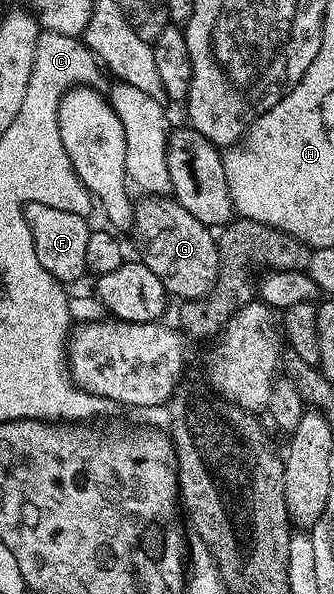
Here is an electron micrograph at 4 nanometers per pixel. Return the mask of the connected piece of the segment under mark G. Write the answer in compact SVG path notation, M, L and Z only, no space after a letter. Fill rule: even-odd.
M172 196L142 198L142 202L136 203L131 227L131 234L137 237L137 246L141 249L140 261L163 280L163 288L174 299L205 297L215 284L221 267L221 252L214 231L195 220L195 216Z

